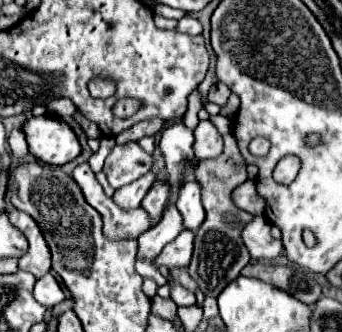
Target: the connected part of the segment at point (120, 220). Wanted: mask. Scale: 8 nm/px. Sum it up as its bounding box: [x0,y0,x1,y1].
[72,163,154,241]

